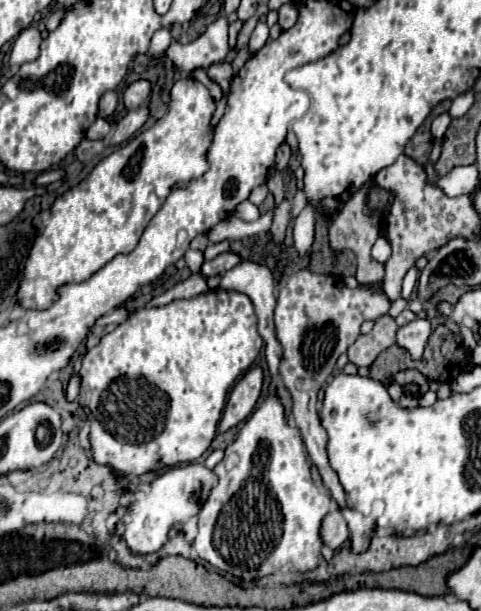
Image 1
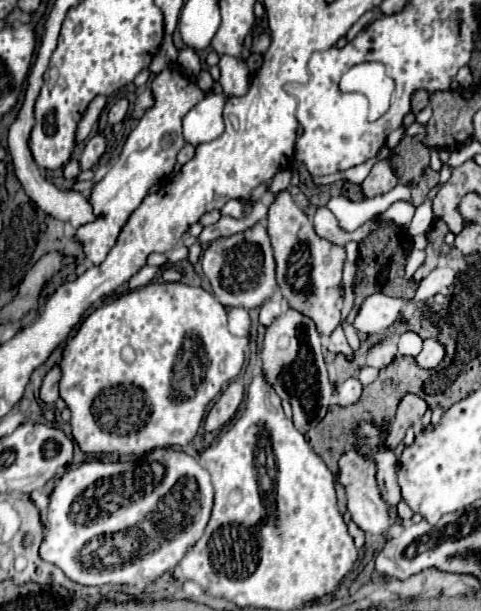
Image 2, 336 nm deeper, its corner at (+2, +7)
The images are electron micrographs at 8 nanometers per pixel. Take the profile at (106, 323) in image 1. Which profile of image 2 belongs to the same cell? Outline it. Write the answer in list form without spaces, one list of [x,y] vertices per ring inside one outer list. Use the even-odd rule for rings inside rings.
[[[54,365],[50,373],[44,377],[44,383],[40,387],[40,399],[44,403],[56,403],[58,399],[58,381],[60,381],[60,367]]]

